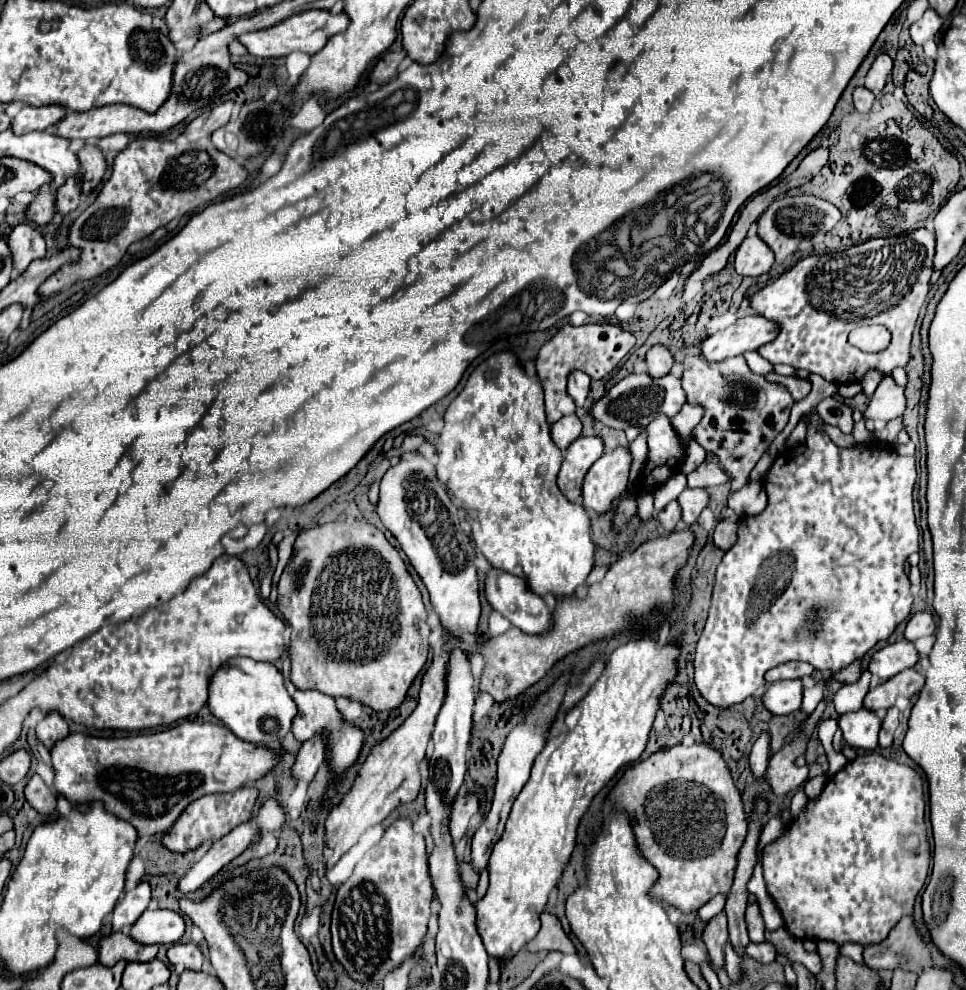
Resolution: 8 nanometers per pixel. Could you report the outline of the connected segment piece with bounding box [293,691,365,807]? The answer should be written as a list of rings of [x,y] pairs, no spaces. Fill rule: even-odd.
[[[295,691],[293,701],[297,703],[297,709],[299,709],[297,717],[293,719],[293,735],[295,735],[295,739],[299,743],[305,743],[307,739],[311,739],[315,735],[323,735],[323,739],[325,739],[325,745],[327,745],[325,759],[327,759],[327,765],[329,765],[331,779],[329,779],[327,791],[321,797],[321,807],[329,807],[333,797],[337,795],[339,777],[345,775],[359,759],[361,747],[365,743],[365,733],[359,727],[355,727],[351,723],[345,723],[341,711],[335,705],[335,699],[331,699],[329,695],[323,695],[319,691]]]

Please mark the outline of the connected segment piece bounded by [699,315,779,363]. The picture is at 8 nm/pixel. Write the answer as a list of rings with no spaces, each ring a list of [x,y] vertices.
[[[749,315],[703,339],[699,343],[699,351],[711,363],[723,361],[745,351],[757,351],[763,343],[775,339],[775,331],[779,331],[775,323],[763,319],[761,315]]]

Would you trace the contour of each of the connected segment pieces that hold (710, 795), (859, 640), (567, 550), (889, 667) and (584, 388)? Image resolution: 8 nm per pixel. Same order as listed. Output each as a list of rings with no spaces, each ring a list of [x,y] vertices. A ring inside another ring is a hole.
[[[695,743],[673,745],[655,751],[651,757],[625,771],[625,775],[611,789],[609,801],[613,811],[625,811],[629,815],[641,857],[659,871],[659,879],[649,893],[651,899],[675,907],[681,913],[697,913],[699,907],[715,895],[729,893],[735,859],[747,833],[747,819],[741,793],[731,777],[731,769],[715,747],[707,743]]]
[[[817,411],[805,413],[803,419],[807,421],[805,443],[779,453],[775,457],[769,473],[763,477],[763,485],[769,495],[767,509],[759,515],[741,519],[739,531],[737,531],[737,541],[725,553],[723,561],[717,567],[717,579],[715,579],[709,619],[707,619],[705,631],[697,643],[697,655],[695,655],[695,685],[701,691],[701,695],[717,707],[731,707],[731,705],[741,703],[747,697],[751,697],[763,685],[765,671],[769,671],[771,667],[777,667],[777,663],[807,661],[815,669],[821,669],[821,671],[839,671],[839,669],[847,667],[849,663],[853,663],[857,657],[863,657],[879,641],[887,639],[895,631],[895,627],[901,621],[905,621],[911,613],[913,595],[909,591],[909,579],[905,575],[905,565],[907,565],[909,555],[919,551],[919,527],[917,527],[915,513],[913,513],[913,485],[917,481],[917,459],[899,455],[891,445],[881,443],[881,441],[875,441],[871,445],[859,443],[853,447],[837,447],[829,439],[829,435],[825,431],[821,431],[823,419],[819,417]],[[783,557],[787,557],[787,563],[789,563],[787,567],[783,567],[783,563],[785,563],[785,561],[781,561]],[[791,557],[795,557],[793,571],[791,571]],[[751,607],[755,611],[759,611],[755,617],[751,617]]]
[[[497,353],[469,375],[463,391],[451,401],[443,419],[445,425],[437,445],[437,475],[459,499],[477,549],[495,569],[523,577],[535,595],[553,595],[555,599],[575,595],[575,589],[587,585],[593,569],[595,543],[591,539],[591,517],[583,505],[567,501],[555,481],[563,463],[561,451],[581,435],[577,415],[567,415],[553,423],[549,437],[539,379],[529,379],[513,353]]]
[[[903,639],[893,645],[885,645],[883,649],[875,651],[871,661],[869,661],[869,671],[877,675],[879,679],[889,679],[897,675],[903,669],[909,669],[917,663],[919,653],[915,649],[915,643]]]
[[[579,369],[571,371],[569,373],[569,385],[567,385],[567,393],[575,399],[577,407],[583,407],[585,399],[587,399],[587,393],[589,393],[589,381],[591,377]]]

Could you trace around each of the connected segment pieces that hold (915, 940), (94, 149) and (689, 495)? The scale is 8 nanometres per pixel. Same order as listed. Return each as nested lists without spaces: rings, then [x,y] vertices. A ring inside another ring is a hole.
[[[903,917],[883,939],[875,945],[865,945],[863,961],[871,969],[897,969],[903,967],[905,971],[919,971],[929,967],[929,945],[923,943],[921,935],[913,927],[911,917]]]
[[[83,145],[79,149],[77,157],[83,167],[83,191],[89,193],[103,181],[107,163],[105,163],[105,157],[97,145]]]
[[[685,489],[681,495],[679,495],[679,505],[681,505],[681,519],[691,525],[697,515],[707,507],[709,503],[709,493],[707,489]]]

